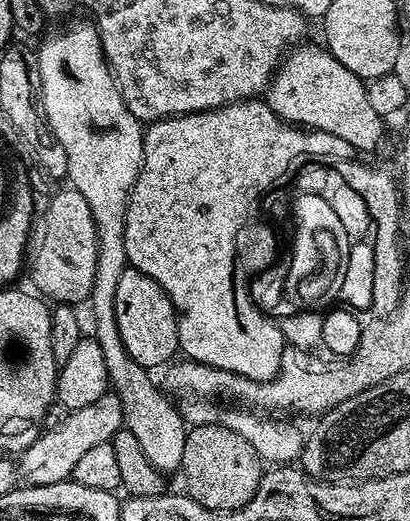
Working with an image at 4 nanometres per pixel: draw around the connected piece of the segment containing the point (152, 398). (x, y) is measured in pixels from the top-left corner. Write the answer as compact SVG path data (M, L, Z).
M73 18L68 21L73 21L73 23L68 23L65 27L58 28L57 31L50 32L49 30L39 40L41 43L36 56L42 77L40 92L42 93L44 118L48 121L52 136L62 145L62 149L66 149L67 182L78 193L82 193L82 197L86 197L86 205L90 205L90 213L94 213L94 225L98 233L98 265L94 269L94 289L86 303L87 306L92 306L92 323L96 326L94 338L98 341L98 345L102 345L111 390L120 398L120 404L124 410L124 427L137 437L138 444L141 445L150 465L163 473L169 473L169 471L176 473L180 470L182 449L186 449L189 428L185 424L183 415L180 414L179 406L175 402L172 404L167 399L169 396L163 390L160 392L152 384L152 379L148 376L151 375L149 368L138 365L138 361L134 361L134 357L126 353L126 345L122 345L122 333L118 333L118 321L116 320L118 281L122 273L129 270L124 248L128 198L132 196L132 190L144 164L145 128L140 120L134 117L134 113L126 109L126 101L122 101L122 93L118 89L112 70L108 67L108 58L104 56L104 46L100 40L100 33L96 30L96 24L91 18L80 18L84 19Z

